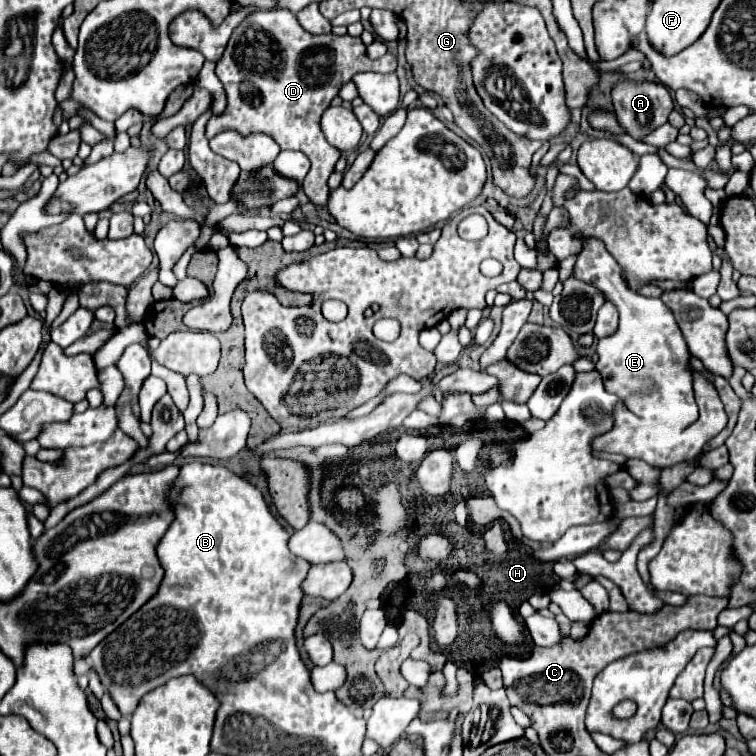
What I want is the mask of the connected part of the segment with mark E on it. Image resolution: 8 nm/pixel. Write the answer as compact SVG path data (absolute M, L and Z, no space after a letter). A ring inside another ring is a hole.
M584 241L584 249L574 265L574 277L600 289L620 313L618 331L612 337L600 339L596 347L596 369L602 373L606 389L616 393L638 417L662 419L680 429L688 427L698 417L698 405L688 371L688 347L670 309L660 299L648 299L628 289L620 277L618 263L604 249L602 241ZM654 379L660 379L664 387L654 387Z

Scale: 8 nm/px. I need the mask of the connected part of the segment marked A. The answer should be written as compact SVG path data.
M624 81L624 83L618 83L614 87L612 99L614 99L614 113L616 113L616 119L618 119L620 127L630 137L634 137L636 141L642 141L656 127L664 125L668 121L670 111L674 109L674 101L670 97L670 91L662 83L632 83L632 81Z

